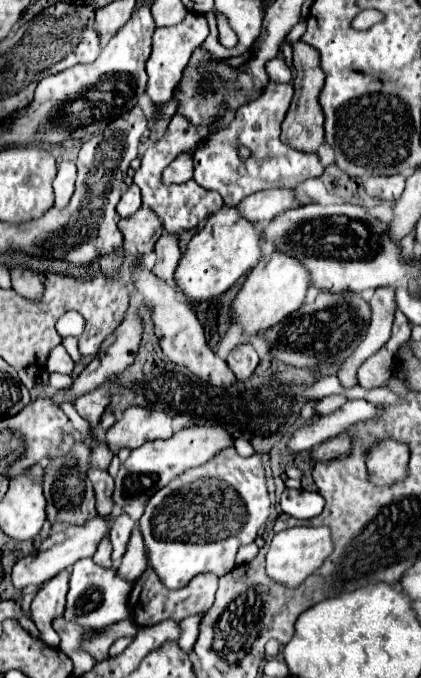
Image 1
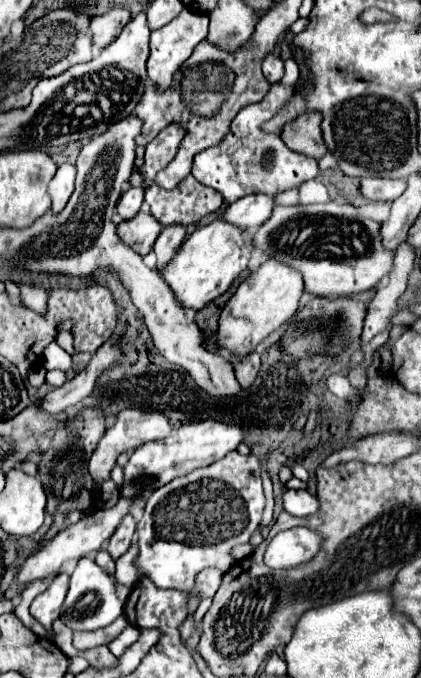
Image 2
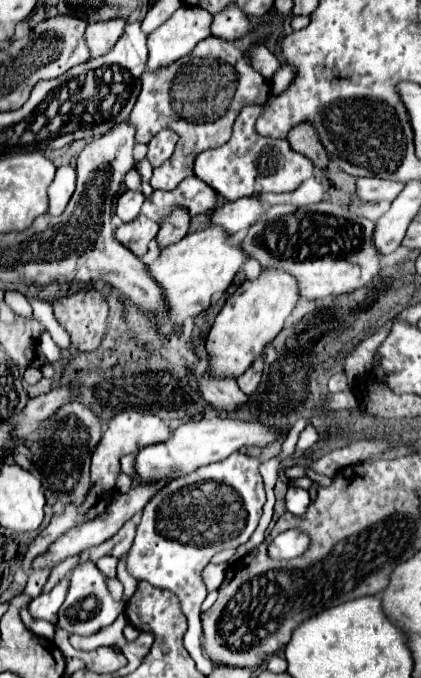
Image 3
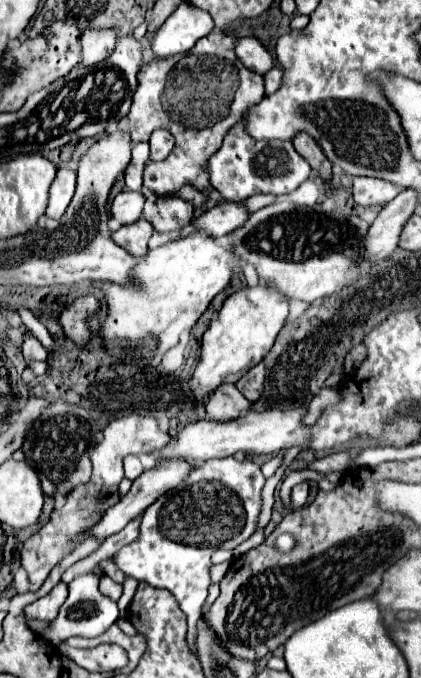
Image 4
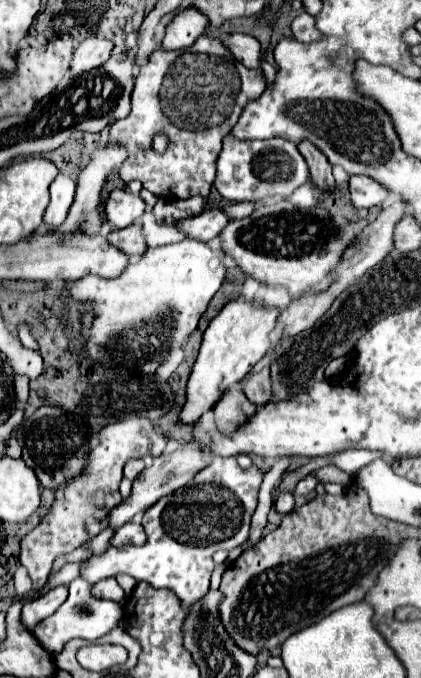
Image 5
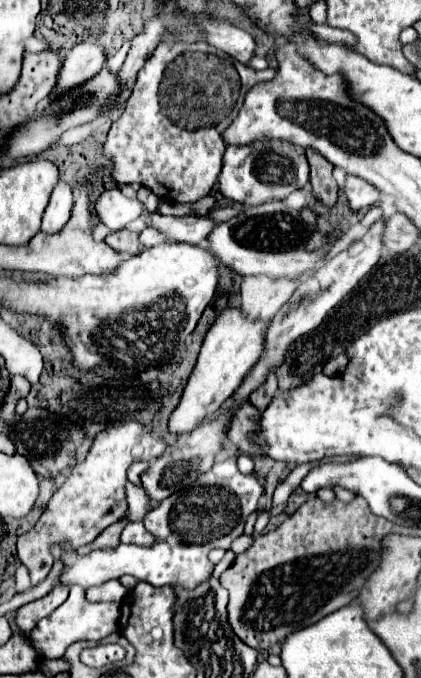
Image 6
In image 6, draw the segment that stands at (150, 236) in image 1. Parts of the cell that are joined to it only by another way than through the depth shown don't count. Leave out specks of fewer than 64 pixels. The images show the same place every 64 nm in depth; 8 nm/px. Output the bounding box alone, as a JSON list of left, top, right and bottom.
[104,230,140,254]

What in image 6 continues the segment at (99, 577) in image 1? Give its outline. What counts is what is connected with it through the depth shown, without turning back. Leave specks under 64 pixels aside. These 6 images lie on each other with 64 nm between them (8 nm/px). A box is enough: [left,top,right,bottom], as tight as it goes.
[28,586,120,658]

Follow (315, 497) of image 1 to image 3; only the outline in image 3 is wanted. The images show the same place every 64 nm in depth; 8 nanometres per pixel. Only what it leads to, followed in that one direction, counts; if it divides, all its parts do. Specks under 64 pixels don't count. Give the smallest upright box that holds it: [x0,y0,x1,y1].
[286,486,310,516]

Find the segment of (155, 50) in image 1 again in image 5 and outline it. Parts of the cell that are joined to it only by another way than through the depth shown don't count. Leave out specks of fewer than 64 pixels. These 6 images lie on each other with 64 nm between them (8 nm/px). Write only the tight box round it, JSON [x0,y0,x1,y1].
[162,8,208,50]

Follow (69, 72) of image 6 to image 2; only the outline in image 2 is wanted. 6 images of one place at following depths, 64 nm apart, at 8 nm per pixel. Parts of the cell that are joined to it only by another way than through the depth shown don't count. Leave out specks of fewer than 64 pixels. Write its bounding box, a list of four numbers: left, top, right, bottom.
[90,8,130,50]

